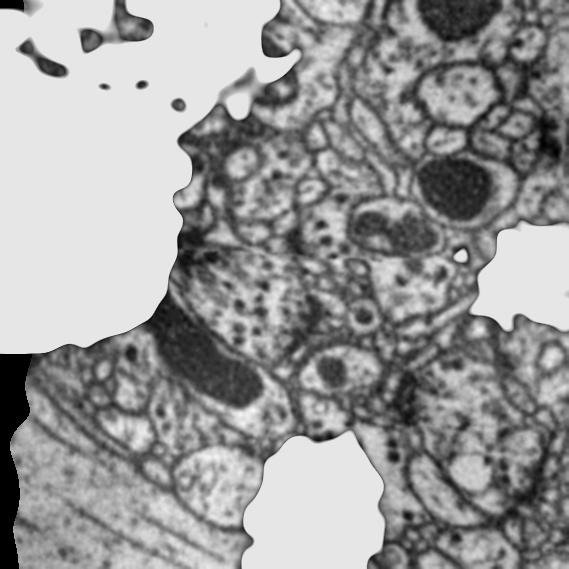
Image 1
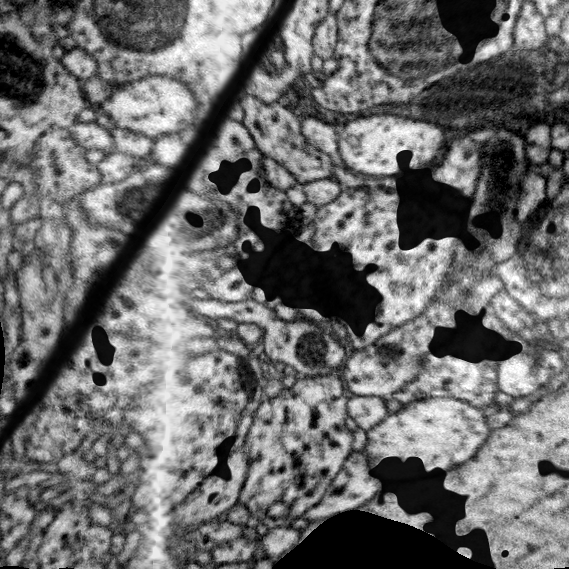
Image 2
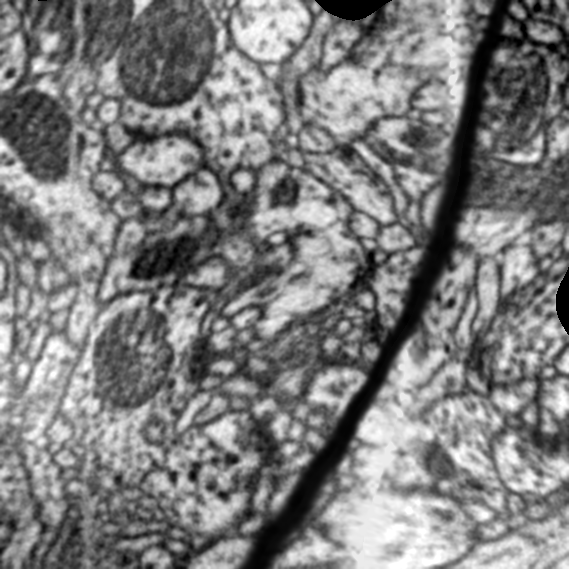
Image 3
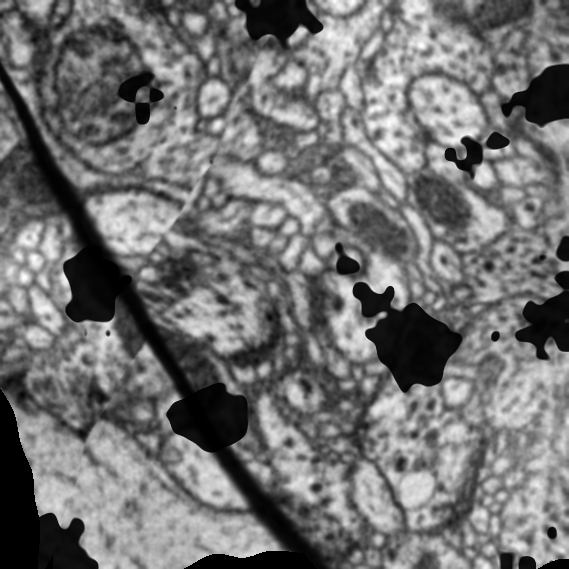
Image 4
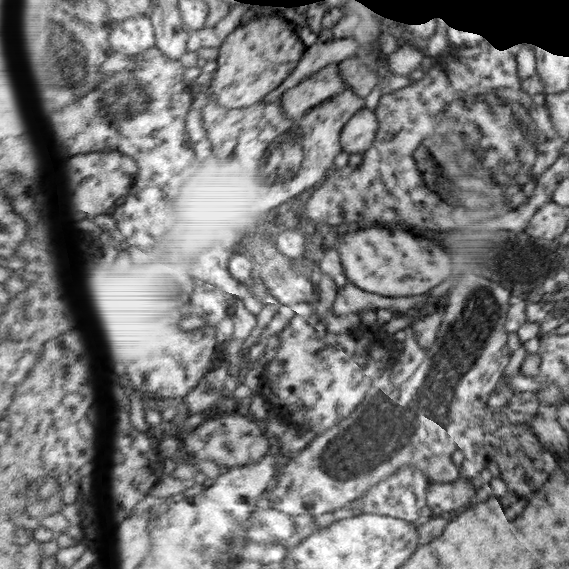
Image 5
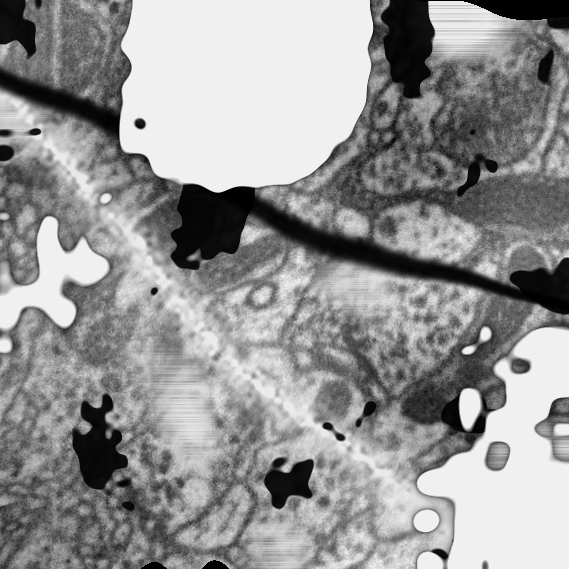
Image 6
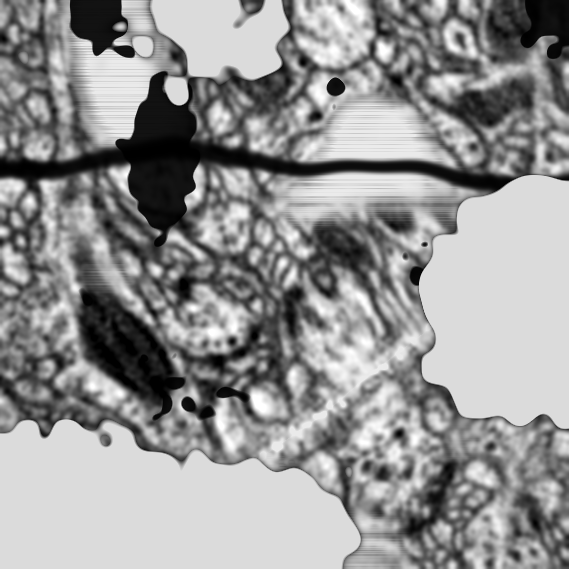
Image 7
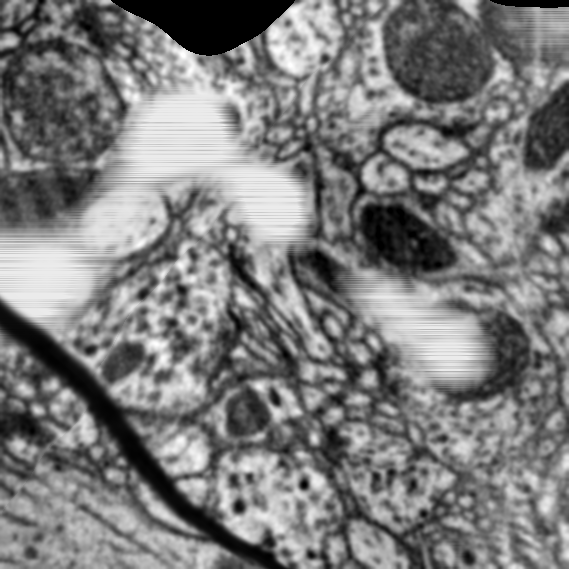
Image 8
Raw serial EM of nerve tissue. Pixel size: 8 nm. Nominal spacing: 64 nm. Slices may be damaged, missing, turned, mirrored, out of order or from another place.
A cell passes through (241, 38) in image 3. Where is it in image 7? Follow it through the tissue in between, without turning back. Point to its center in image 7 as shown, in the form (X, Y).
(335, 25)

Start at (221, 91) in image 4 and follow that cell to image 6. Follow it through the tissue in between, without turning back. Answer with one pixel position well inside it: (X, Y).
(384, 111)

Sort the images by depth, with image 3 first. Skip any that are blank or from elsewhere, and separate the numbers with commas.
3, 8, 2, 6, 1, 5, 4, 7

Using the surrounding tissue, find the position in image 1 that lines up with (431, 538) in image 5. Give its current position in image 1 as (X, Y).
(153, 478)

